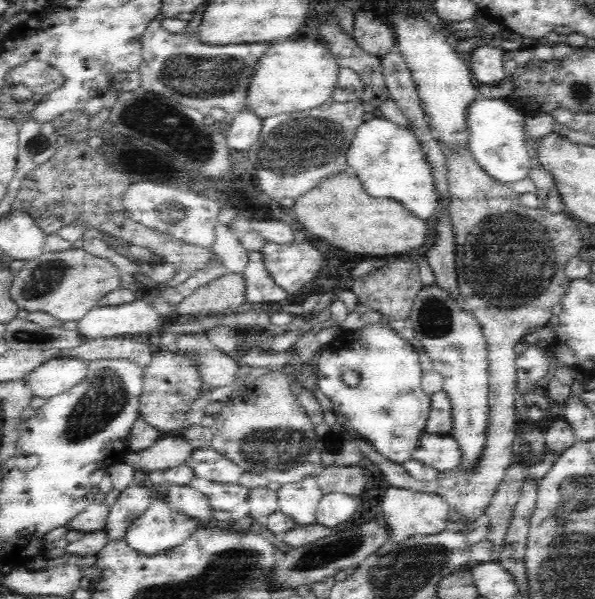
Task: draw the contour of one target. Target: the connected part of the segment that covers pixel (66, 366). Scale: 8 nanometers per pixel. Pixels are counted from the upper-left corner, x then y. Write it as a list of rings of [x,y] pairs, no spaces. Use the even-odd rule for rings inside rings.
[[[77,357],[49,359],[28,374],[34,396],[51,398],[71,390],[87,378],[88,362]]]

